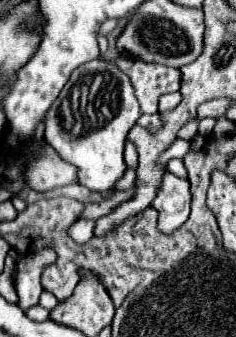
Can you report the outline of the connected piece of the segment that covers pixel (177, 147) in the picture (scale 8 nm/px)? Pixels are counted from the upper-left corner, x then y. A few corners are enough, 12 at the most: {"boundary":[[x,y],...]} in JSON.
{"boundary":[[177,138],[159,162],[167,164],[172,158],[184,158],[190,151],[191,141]]}

